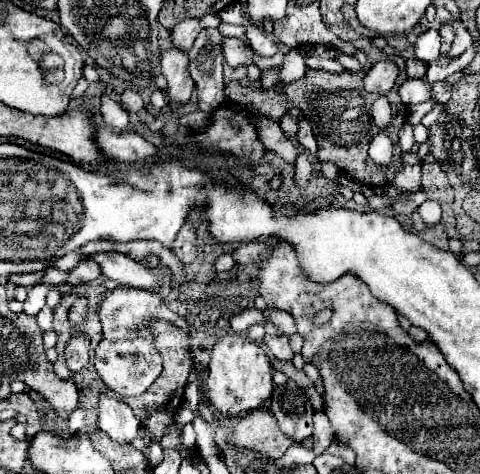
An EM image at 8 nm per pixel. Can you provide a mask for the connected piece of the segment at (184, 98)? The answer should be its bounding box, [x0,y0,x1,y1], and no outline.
[160,50,194,102]

